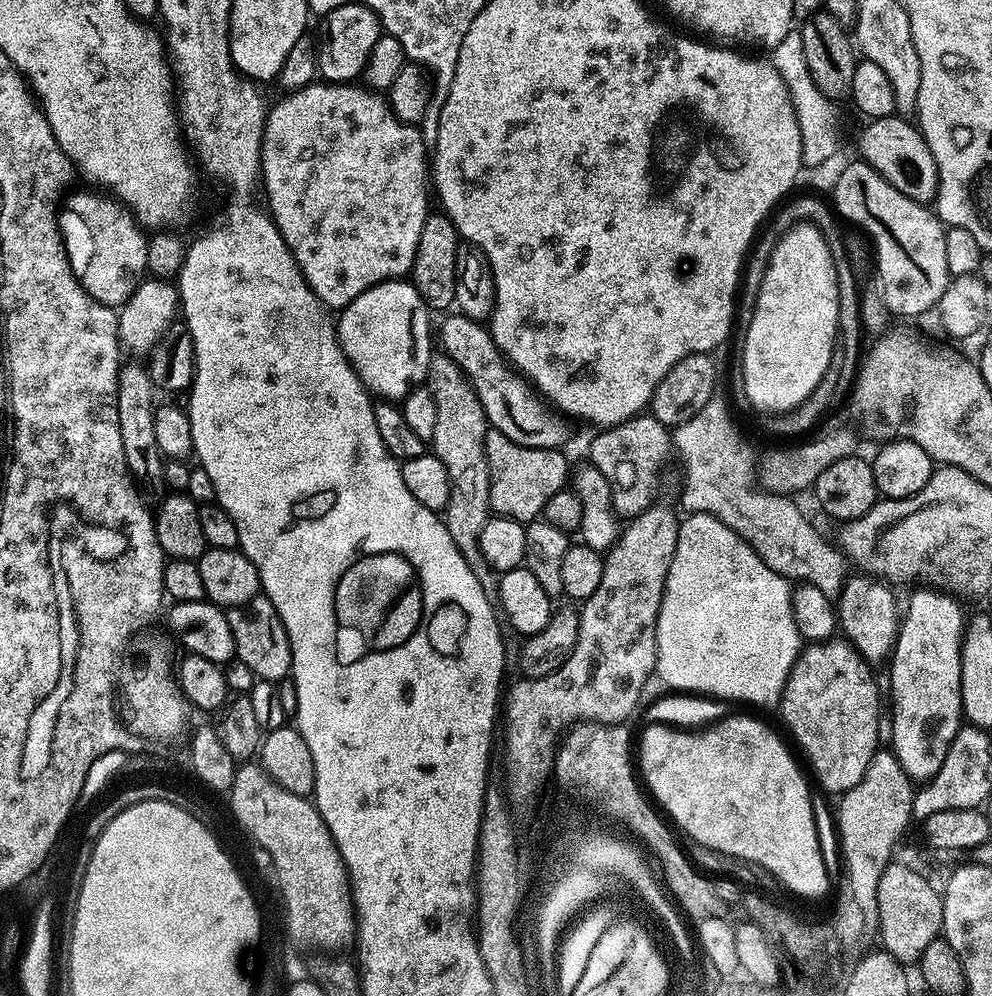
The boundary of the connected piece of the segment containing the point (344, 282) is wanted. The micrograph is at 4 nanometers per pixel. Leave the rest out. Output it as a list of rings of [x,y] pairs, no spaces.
[[[313,82],[280,98],[284,100],[267,109],[260,151],[262,188],[268,191],[267,211],[296,256],[306,282],[333,310],[343,310],[370,286],[407,277],[422,226],[430,215],[424,189],[430,184],[424,133],[415,124],[403,124],[383,95],[356,86],[352,82]]]

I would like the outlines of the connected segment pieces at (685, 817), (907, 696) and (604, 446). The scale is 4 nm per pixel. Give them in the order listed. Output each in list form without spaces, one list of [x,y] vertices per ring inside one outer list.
[[[733,714],[724,716],[703,730],[685,730],[666,724],[648,724],[645,729],[638,736],[638,768],[646,788],[648,783],[647,791],[651,799],[667,813],[670,820],[672,815],[671,823],[677,829],[680,827],[690,839],[697,840],[704,848],[713,848],[724,856],[737,856],[740,860],[749,860],[765,868],[796,896],[816,900],[827,894],[830,877],[823,864],[815,830],[809,777],[806,772],[804,777],[791,750],[780,741],[774,729],[767,728],[752,716]]]
[[[920,588],[908,600],[908,609],[905,607],[900,621],[900,630],[896,633],[896,647],[892,649],[890,665],[892,664],[892,744],[890,750],[902,762],[902,770],[916,782],[927,782],[942,766],[946,754],[950,750],[953,738],[960,733],[962,727],[962,690],[960,689],[960,675],[962,674],[962,662],[960,661],[960,648],[963,646],[966,629],[966,617],[960,609],[960,604],[952,596],[944,592],[935,592],[932,588]]]
[[[641,414],[632,419],[616,424],[613,428],[605,428],[597,431],[593,438],[592,445],[588,448],[588,456],[591,467],[596,468],[610,482],[610,494],[612,504],[616,507],[621,517],[631,518],[651,508],[657,499],[656,491],[660,488],[660,471],[668,460],[668,451],[673,451],[673,433],[662,422],[658,422],[650,414]]]

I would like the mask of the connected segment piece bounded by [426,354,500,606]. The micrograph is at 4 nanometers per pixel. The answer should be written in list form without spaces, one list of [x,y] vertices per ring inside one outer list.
[[[433,355],[428,367],[426,386],[430,394],[434,394],[438,409],[438,423],[434,425],[430,448],[442,462],[442,466],[446,466],[446,474],[450,478],[450,498],[442,519],[450,530],[450,538],[454,538],[454,546],[458,546],[462,558],[466,558],[466,566],[474,570],[474,578],[482,582],[486,598],[496,606],[500,603],[500,578],[490,562],[486,562],[480,549],[482,526],[486,526],[490,518],[490,474],[484,449],[484,439],[490,425],[482,404],[478,402],[474,390],[464,377],[464,371],[448,356]]]

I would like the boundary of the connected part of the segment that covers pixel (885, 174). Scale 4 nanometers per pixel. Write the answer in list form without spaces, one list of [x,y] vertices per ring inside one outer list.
[[[893,114],[881,120],[865,123],[864,133],[860,136],[859,159],[875,172],[879,172],[882,178],[886,178],[890,186],[902,190],[906,198],[927,205],[935,201],[938,186],[934,154],[930,154],[930,146],[924,141],[924,135],[921,134],[919,127],[915,123],[907,124],[904,120],[907,119]]]

